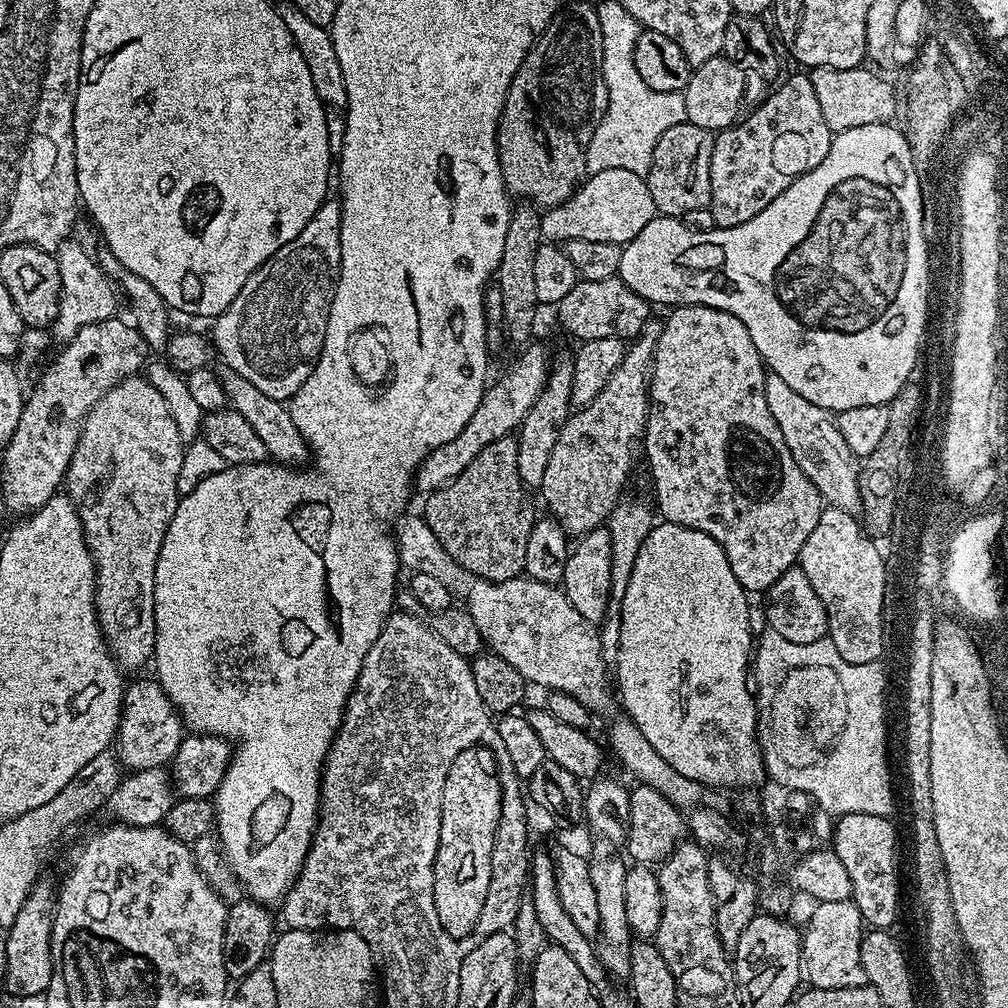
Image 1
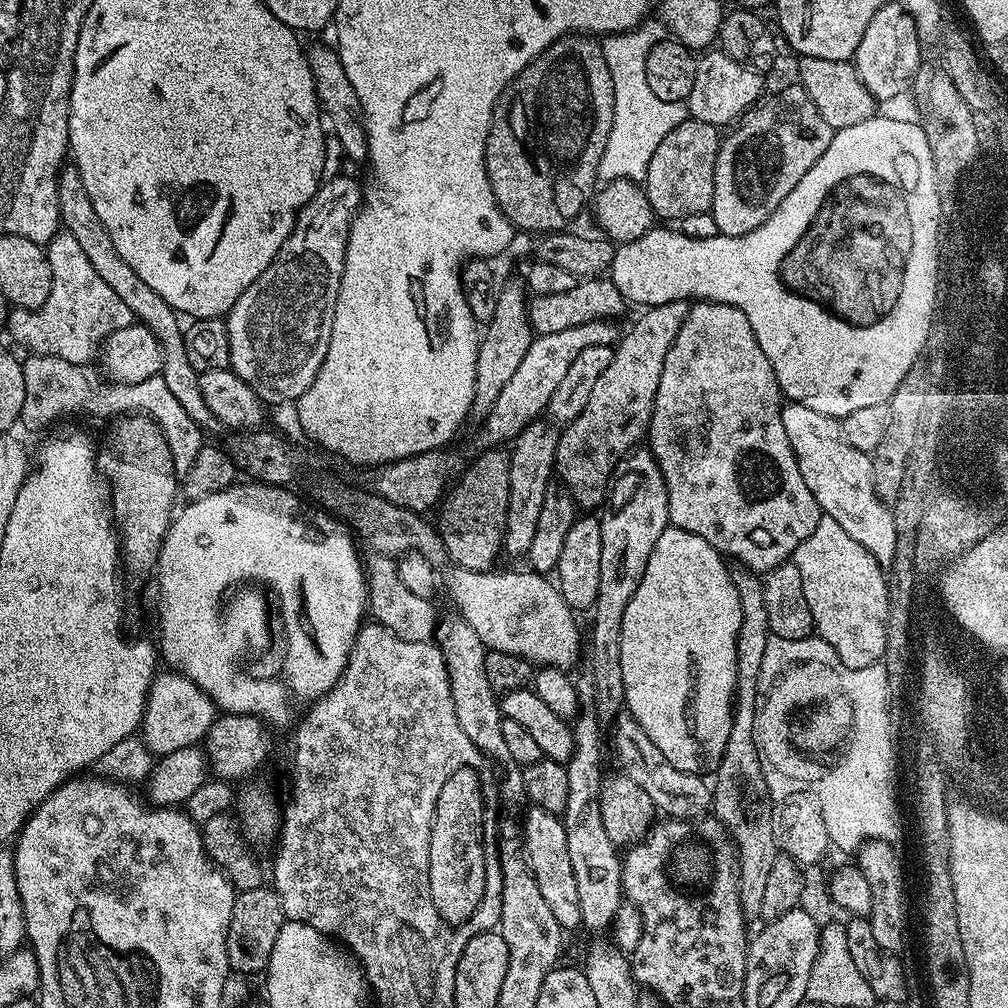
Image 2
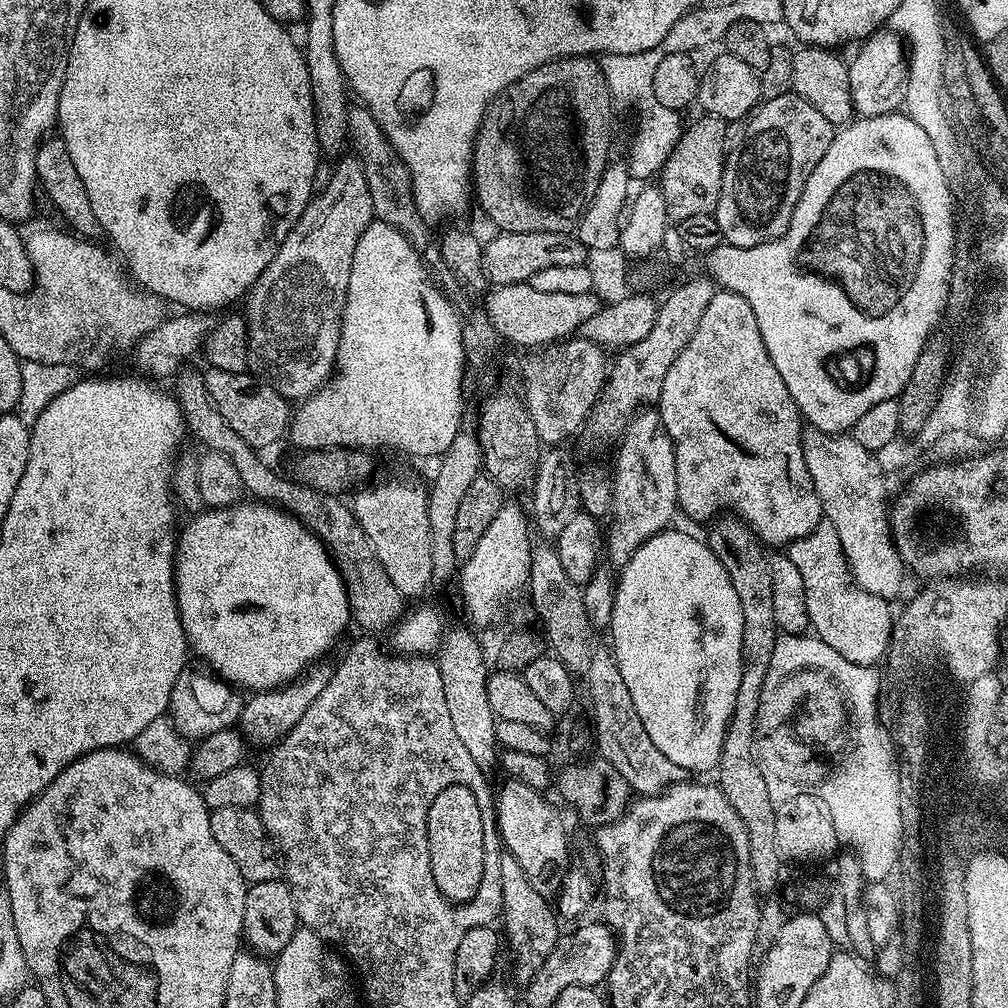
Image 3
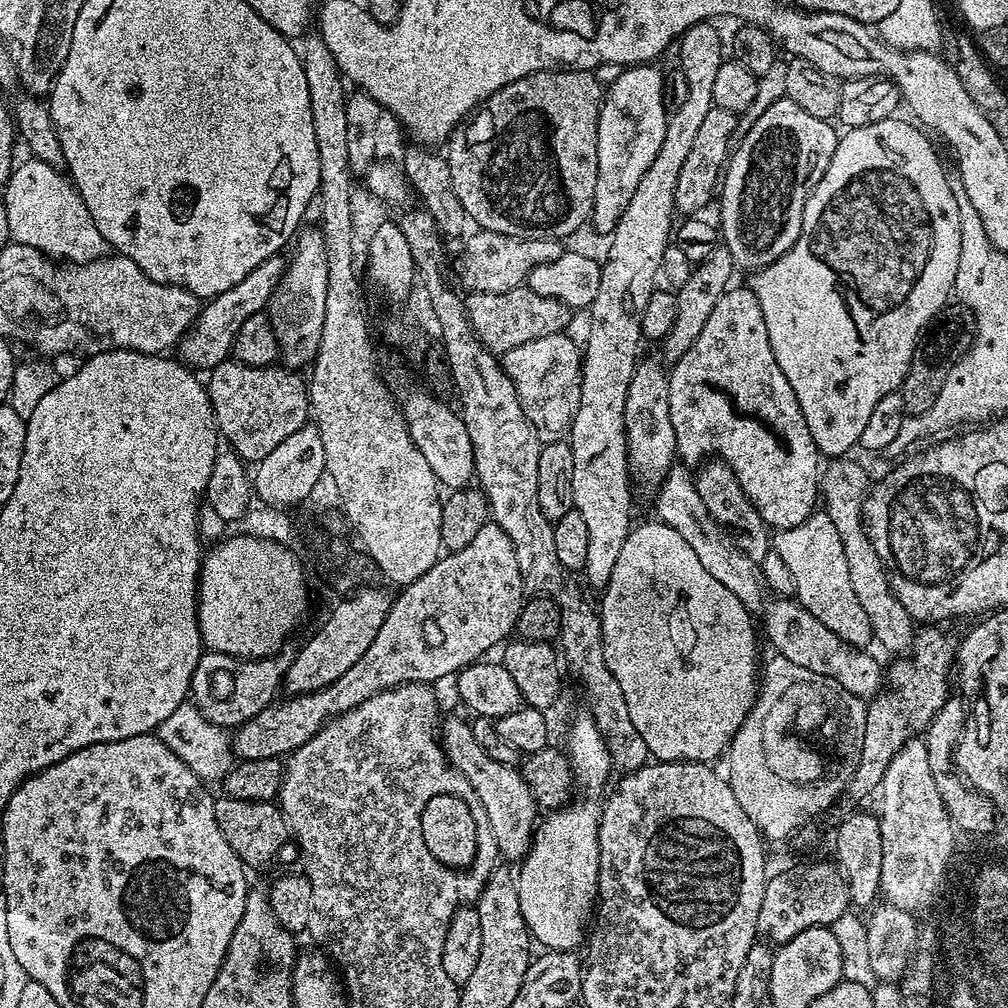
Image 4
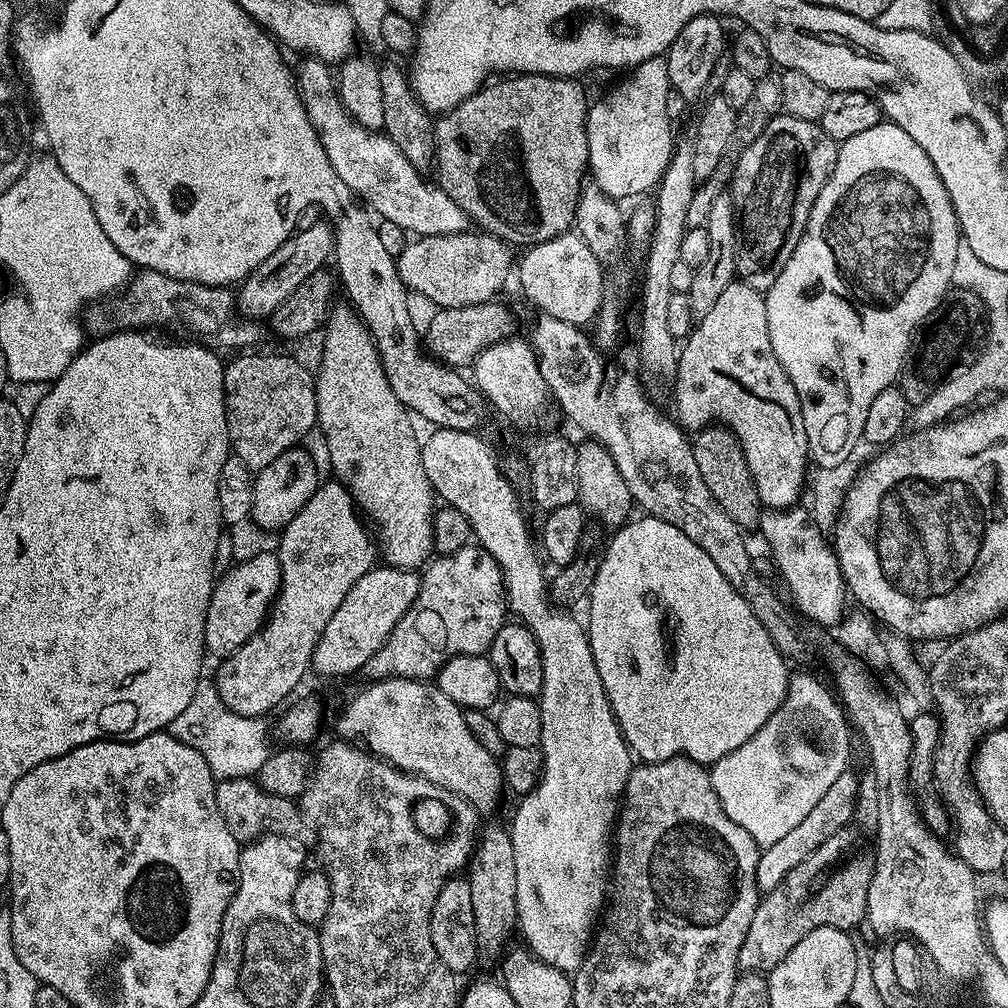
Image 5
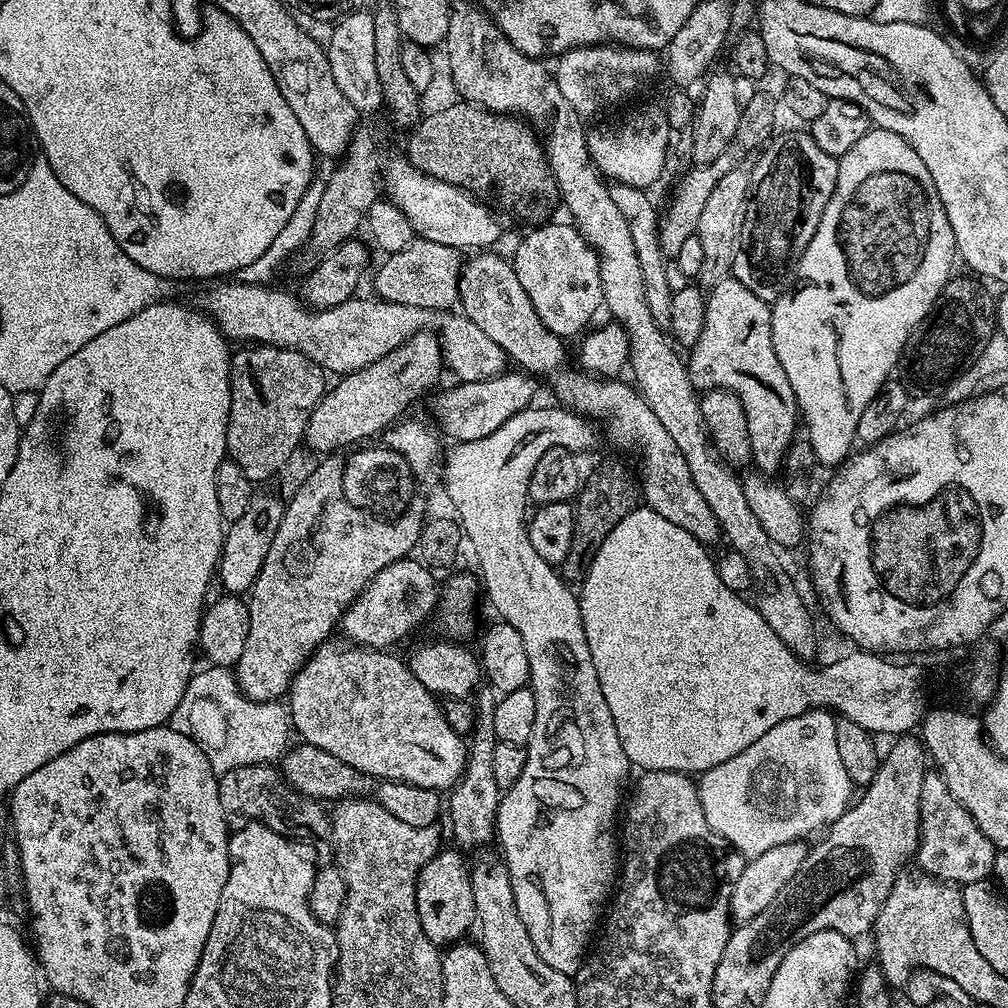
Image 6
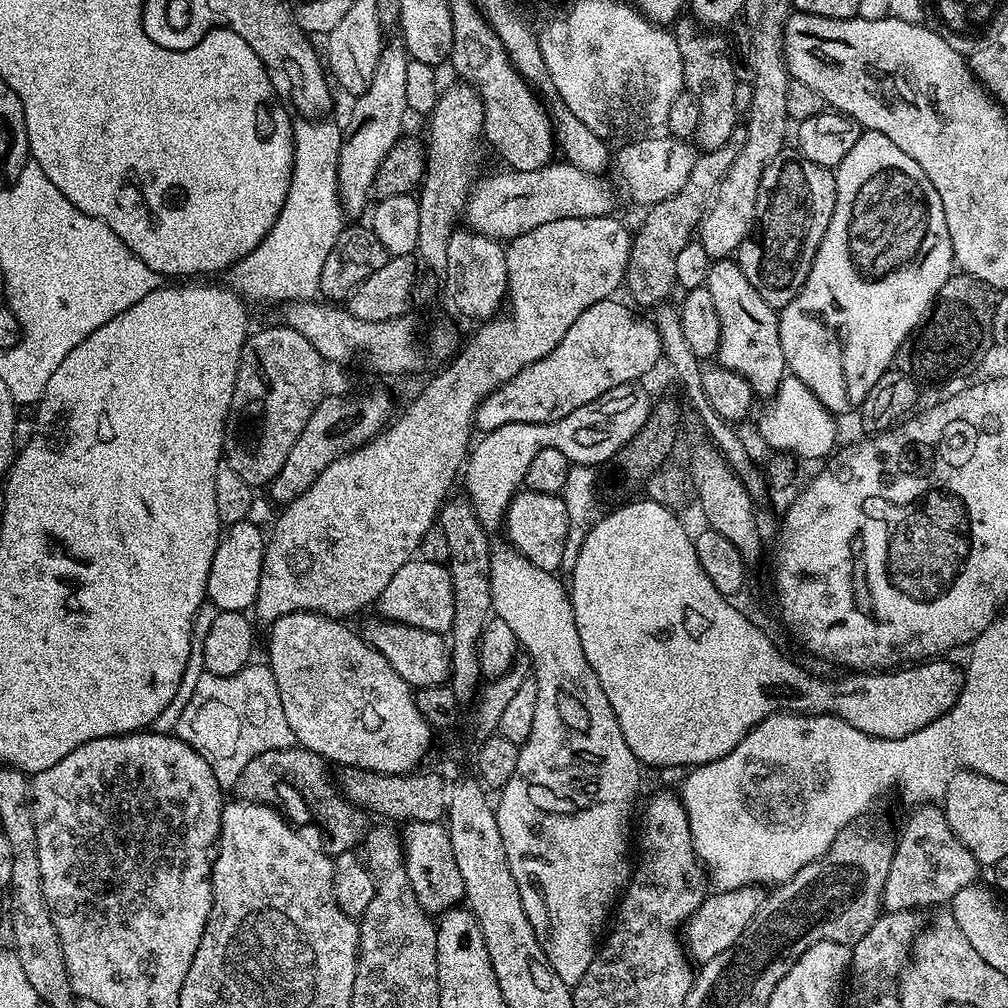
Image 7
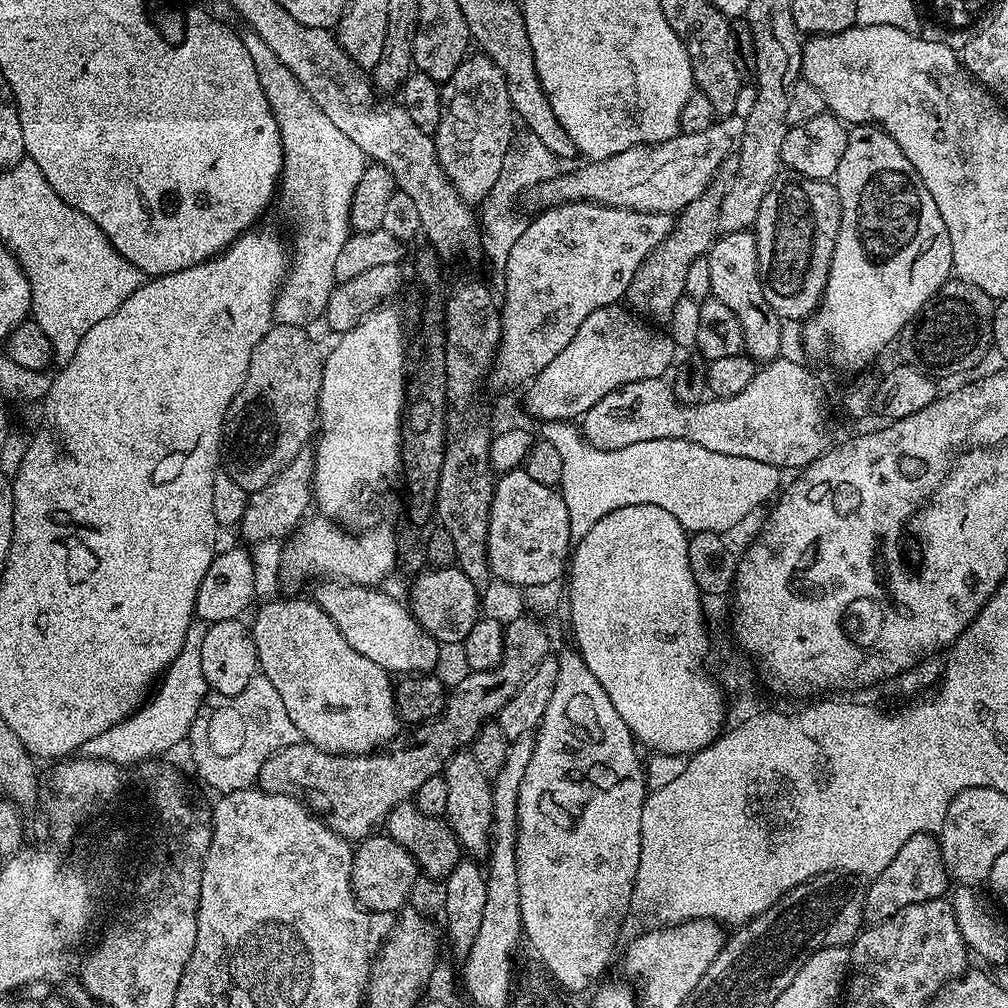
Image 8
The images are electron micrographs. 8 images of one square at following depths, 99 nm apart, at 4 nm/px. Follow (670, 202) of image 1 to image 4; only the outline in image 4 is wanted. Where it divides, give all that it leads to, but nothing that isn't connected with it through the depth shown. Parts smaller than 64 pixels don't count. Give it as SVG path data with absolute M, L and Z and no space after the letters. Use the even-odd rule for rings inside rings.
M713 106L710 114L706 114L705 120L702 121L702 127L698 130L697 136L694 137L694 147L690 150L690 154L686 154L686 162L682 162L682 170L678 174L678 186L674 186L676 212L681 217L695 217L697 214L703 213L700 211L711 200L713 203L737 132L737 113ZM732 135L734 135L733 140Z

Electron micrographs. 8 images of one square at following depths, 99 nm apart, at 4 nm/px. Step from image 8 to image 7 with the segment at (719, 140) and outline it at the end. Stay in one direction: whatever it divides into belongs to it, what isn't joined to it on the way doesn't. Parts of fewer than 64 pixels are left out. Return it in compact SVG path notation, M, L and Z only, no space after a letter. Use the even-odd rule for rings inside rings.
M652 134L649 140L636 138L633 144L624 144L614 152L614 172L624 192L636 204L651 206L678 194L686 186L686 178L696 165L697 149L689 141L673 140L667 134ZM567 162L556 163L525 172L508 170L505 176L485 175L464 205L462 216L468 219L467 227L491 240L507 242L538 226L546 226L546 222L558 222L558 218L606 216L613 211L616 196L611 182L604 180L608 178L586 174L586 170L578 170L578 166Z

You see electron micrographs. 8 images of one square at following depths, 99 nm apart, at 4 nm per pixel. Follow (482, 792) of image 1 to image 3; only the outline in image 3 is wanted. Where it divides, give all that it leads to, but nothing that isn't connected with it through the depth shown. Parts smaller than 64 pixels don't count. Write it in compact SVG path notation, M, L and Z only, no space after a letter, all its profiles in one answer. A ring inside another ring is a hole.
M460 784L446 786L430 802L428 811L428 849L430 870L438 890L453 905L468 903L478 890L484 865L484 843L482 842L482 817L474 794Z

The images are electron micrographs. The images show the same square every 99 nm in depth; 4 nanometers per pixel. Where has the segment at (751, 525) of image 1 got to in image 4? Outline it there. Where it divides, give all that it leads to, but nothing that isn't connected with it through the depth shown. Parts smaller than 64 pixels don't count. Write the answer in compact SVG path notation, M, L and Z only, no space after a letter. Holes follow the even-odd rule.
M729 287L728 291L722 294L722 298L718 298L718 302L714 302L714 311L710 314L710 318L706 318L706 326L702 326L702 334L698 334L698 338L694 338L694 346L690 346L690 350L686 350L686 354L682 354L682 358L671 365L670 371L667 373L670 421L674 426L674 438L676 439L675 455L680 460L684 459L685 461L681 461L688 466L699 465L705 458L719 458L730 466L730 470L734 470L742 490L746 490L746 498L750 498L750 502L758 510L758 514L762 514L769 529L790 528L805 522L813 512L817 511L822 457L816 451L814 438L810 438L810 426L806 426L806 418L802 418L802 406L798 406L798 398L794 394L794 390L790 386L790 382L786 382L786 374L782 374L782 366L778 366L778 362L774 358L774 350L770 346L770 334L766 330L766 318L762 318L762 306L758 302L755 291L751 287L736 287Z

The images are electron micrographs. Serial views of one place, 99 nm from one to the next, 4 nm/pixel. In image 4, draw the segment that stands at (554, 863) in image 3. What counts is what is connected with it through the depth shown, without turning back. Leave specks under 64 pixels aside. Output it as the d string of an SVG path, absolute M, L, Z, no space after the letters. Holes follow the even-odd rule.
M452 716L443 721L442 747L447 763L469 780L470 786L486 808L501 857L505 861L523 861L528 855L528 849L532 847L532 833L538 823L538 805L534 794L530 792L530 786L526 786L523 775L511 764L494 762L494 758L490 758L490 754L486 754L486 750L478 746L467 719L464 721Z

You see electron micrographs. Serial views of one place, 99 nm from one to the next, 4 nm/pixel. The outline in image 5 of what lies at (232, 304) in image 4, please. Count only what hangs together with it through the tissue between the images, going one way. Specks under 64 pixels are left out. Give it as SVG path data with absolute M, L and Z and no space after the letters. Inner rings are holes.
M317 222L309 228L300 228L293 231L270 258L266 258L242 281L238 288L238 308L245 317L264 318L271 317L274 309L282 306L290 294L298 290L298 286L308 283L310 274L319 268L325 267L333 255L333 227L328 222Z

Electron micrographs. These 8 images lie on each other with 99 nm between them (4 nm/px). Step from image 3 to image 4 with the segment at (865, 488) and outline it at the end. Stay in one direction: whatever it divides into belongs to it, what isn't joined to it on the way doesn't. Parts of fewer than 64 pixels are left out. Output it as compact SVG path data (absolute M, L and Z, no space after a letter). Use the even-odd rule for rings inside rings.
M852 458L831 459L823 469L821 475L820 492L824 511L832 519L832 524L838 529L838 534L844 546L848 574L855 595L860 606L864 608L872 628L872 635L877 642L893 655L907 653L915 639L915 627L912 616L893 593L887 571L878 558L871 542L866 542L860 532L860 514L862 513L862 488L864 488L863 465ZM829 464L829 465L828 465ZM825 502L825 504L824 504ZM913 627L913 628L912 628Z

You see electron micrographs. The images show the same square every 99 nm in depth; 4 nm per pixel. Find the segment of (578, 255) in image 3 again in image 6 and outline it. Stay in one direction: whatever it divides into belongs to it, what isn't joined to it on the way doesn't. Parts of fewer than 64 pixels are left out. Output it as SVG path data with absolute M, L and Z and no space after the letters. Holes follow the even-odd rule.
M414 238L405 248L391 253L385 260L388 261L376 272L375 295L386 303L448 310L459 301L461 249Z

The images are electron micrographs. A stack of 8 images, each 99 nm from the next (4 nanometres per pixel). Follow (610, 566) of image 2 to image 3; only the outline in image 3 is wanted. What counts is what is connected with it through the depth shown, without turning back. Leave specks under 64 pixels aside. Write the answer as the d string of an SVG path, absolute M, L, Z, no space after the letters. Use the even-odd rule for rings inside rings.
M644 408L636 413L619 439L619 444L612 465L612 510L608 516L610 526L608 528L607 525L604 536L607 563L615 566L630 562L643 542L665 531L678 512L673 444L659 411Z

